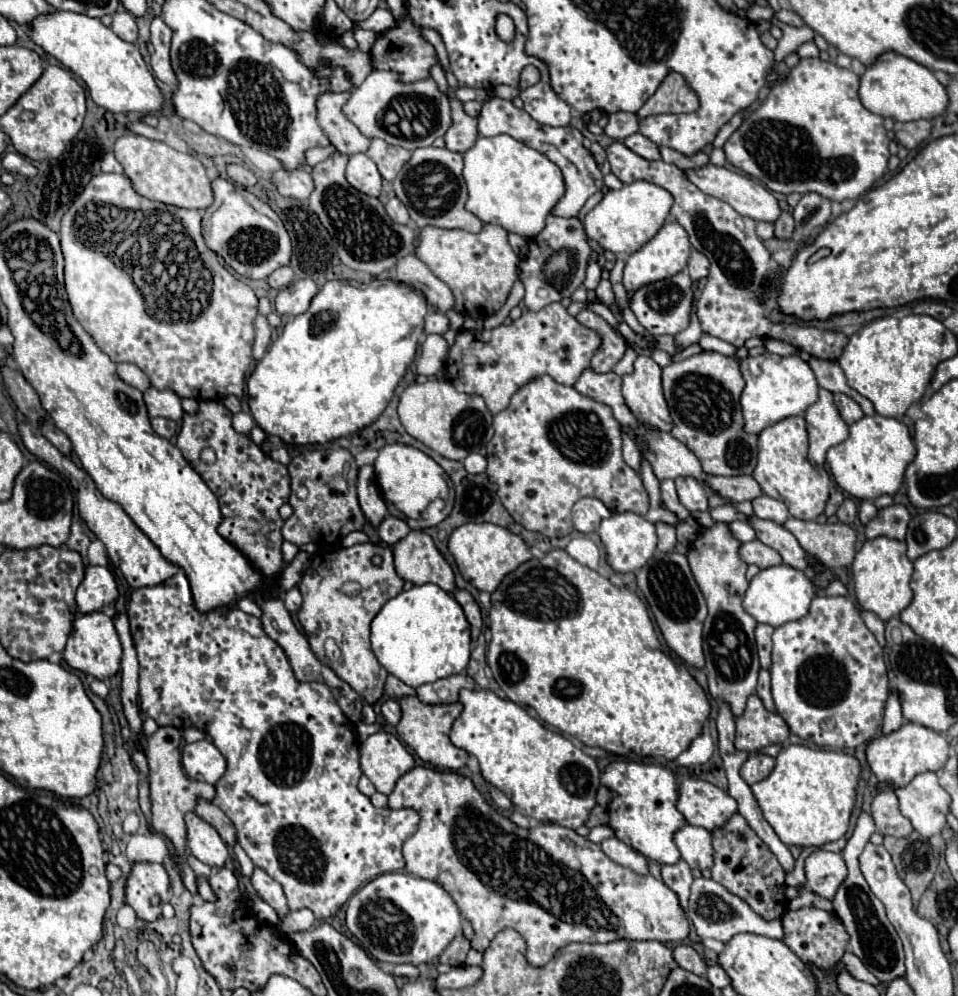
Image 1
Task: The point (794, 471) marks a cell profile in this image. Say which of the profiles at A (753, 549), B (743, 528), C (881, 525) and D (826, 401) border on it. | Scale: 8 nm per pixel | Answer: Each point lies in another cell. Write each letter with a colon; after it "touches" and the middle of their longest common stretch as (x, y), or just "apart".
A: apart
B: apart
C: apart
D: touches (808, 445)

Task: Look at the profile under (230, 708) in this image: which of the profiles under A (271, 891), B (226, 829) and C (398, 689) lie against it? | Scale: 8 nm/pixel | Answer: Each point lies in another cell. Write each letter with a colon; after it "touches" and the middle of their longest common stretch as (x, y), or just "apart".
A: touches (278, 883)
B: touches (226, 817)
C: apart

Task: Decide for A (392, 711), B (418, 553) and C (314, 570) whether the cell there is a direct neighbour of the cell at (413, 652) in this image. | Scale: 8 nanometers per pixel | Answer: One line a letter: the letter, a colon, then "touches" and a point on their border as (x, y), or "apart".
A: apart
B: touches (436, 585)
C: touches (369, 633)

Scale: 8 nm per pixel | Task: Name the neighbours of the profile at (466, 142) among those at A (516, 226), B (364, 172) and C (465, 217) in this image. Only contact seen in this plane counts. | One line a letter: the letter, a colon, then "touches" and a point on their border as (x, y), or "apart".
A: touches (472, 146)
B: apart
C: touches (451, 151)

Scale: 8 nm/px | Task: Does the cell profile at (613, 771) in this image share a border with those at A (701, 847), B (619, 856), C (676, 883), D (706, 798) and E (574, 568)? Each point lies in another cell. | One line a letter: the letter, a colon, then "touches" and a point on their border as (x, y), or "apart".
A: touches (675, 843)
B: touches (632, 847)
C: touches (671, 863)
D: touches (676, 803)
E: touches (624, 757)

